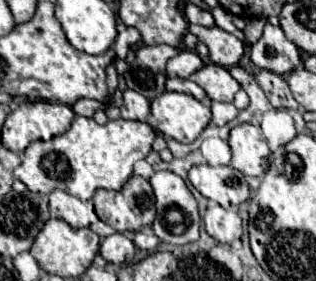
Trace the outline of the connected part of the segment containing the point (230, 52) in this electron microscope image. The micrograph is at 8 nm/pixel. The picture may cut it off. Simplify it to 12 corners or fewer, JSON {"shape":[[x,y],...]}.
{"shape":[[188,25],[204,41],[210,59],[222,67],[238,65],[244,43],[220,29]]}

